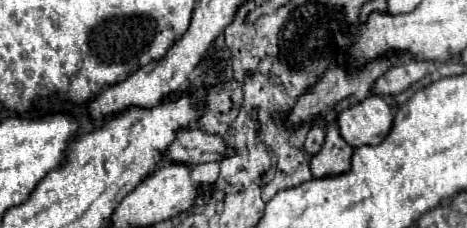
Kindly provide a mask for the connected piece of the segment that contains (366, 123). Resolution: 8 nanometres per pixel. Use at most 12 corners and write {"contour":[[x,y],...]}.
{"contour":[[368,96],[338,116],[340,134],[354,148],[388,136],[392,108]]}

